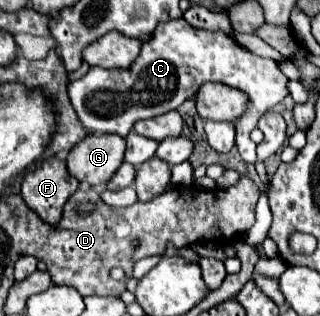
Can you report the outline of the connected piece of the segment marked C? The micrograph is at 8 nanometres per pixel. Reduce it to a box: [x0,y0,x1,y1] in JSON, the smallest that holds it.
[69,19,289,247]

